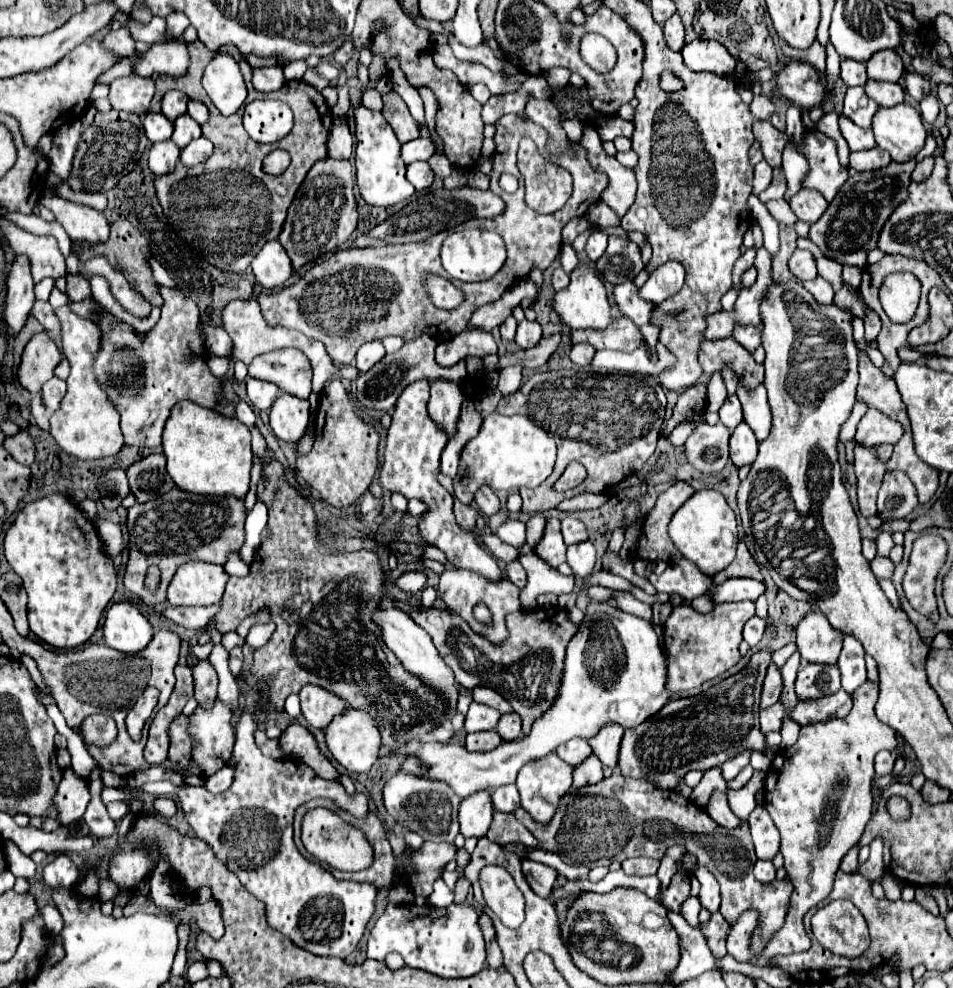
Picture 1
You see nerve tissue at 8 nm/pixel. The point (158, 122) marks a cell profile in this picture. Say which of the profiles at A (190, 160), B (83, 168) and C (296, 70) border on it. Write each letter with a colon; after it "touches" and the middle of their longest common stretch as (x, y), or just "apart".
A: apart
B: touches (144, 129)
C: apart

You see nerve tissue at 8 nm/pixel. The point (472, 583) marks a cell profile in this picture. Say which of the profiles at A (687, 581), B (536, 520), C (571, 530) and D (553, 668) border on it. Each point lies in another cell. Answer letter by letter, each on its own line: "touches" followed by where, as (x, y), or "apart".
A: apart
B: apart
C: apart
D: touches (479, 633)

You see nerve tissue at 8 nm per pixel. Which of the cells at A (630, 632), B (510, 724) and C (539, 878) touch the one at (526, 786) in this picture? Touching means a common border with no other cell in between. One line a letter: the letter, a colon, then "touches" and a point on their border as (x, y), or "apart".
A: touches (530, 762)
B: apart
C: apart

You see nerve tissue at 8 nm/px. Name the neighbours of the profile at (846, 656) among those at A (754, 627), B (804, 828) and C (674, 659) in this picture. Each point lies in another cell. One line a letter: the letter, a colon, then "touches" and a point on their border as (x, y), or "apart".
A: apart
B: touches (858, 686)
C: apart

